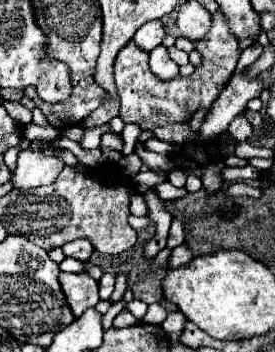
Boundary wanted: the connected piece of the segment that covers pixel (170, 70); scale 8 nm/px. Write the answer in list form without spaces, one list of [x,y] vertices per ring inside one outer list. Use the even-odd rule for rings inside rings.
[[[163,45],[155,47],[151,53],[149,53],[149,67],[151,71],[161,79],[161,81],[169,81],[173,77],[179,75],[179,67],[177,63],[171,61],[167,49]]]

